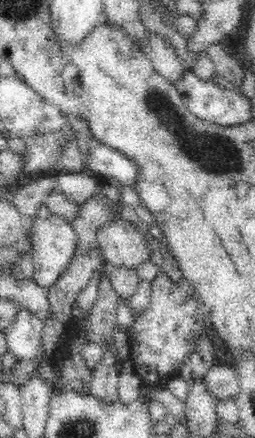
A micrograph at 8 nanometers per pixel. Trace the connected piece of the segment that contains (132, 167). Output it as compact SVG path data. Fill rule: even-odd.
M100 142L89 146L88 155L83 156L88 173L115 177L122 185L132 187L140 178L140 167L127 155Z

